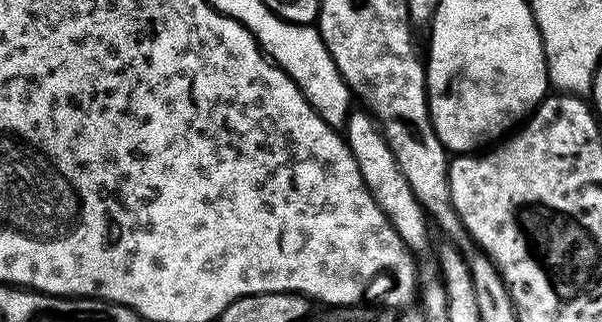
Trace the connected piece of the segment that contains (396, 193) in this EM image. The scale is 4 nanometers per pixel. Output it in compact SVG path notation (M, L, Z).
M354 110L350 116L347 124L347 142L359 165L359 173L363 177L365 187L371 193L371 197L375 197L375 201L391 221L395 233L399 233L410 252L425 251L429 247L429 227L431 231L425 209L419 205L411 185L407 185L407 177L403 177L395 161L395 153L391 153L391 145L381 134L372 114L368 110L360 110Z

